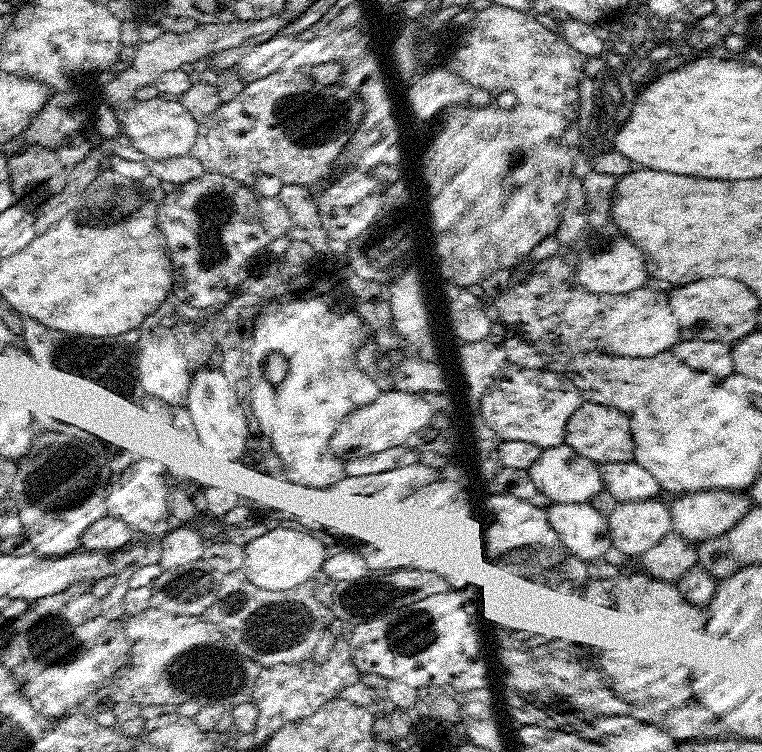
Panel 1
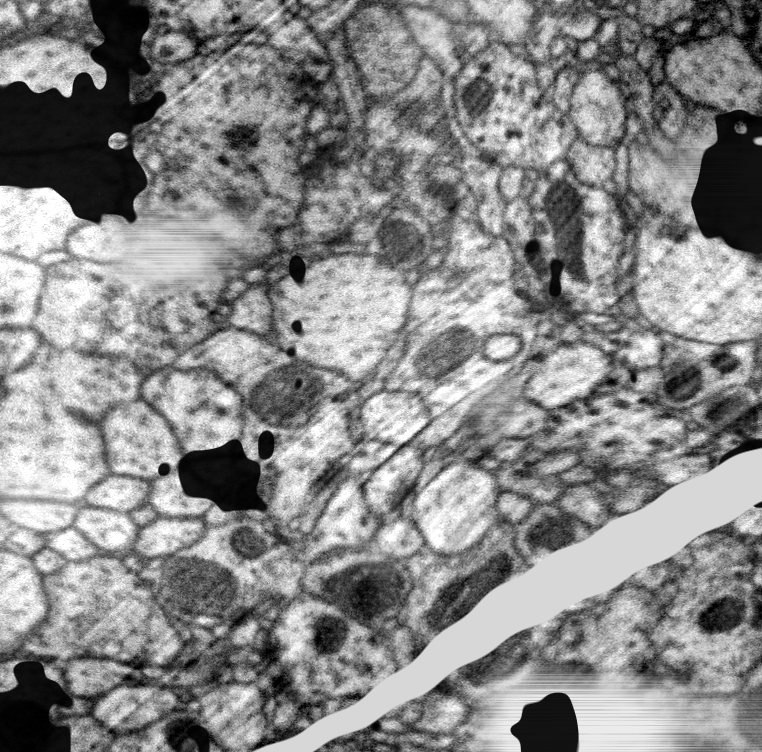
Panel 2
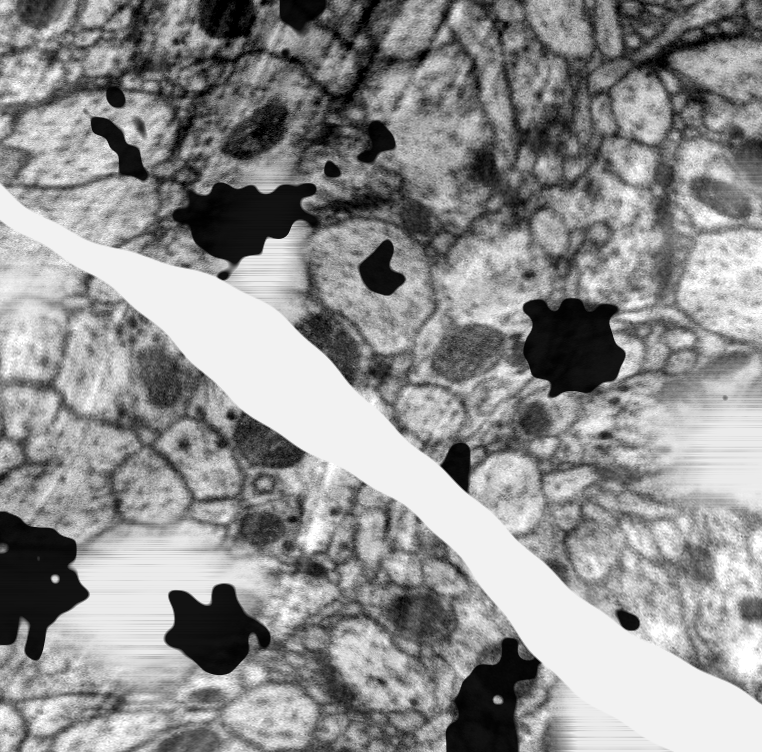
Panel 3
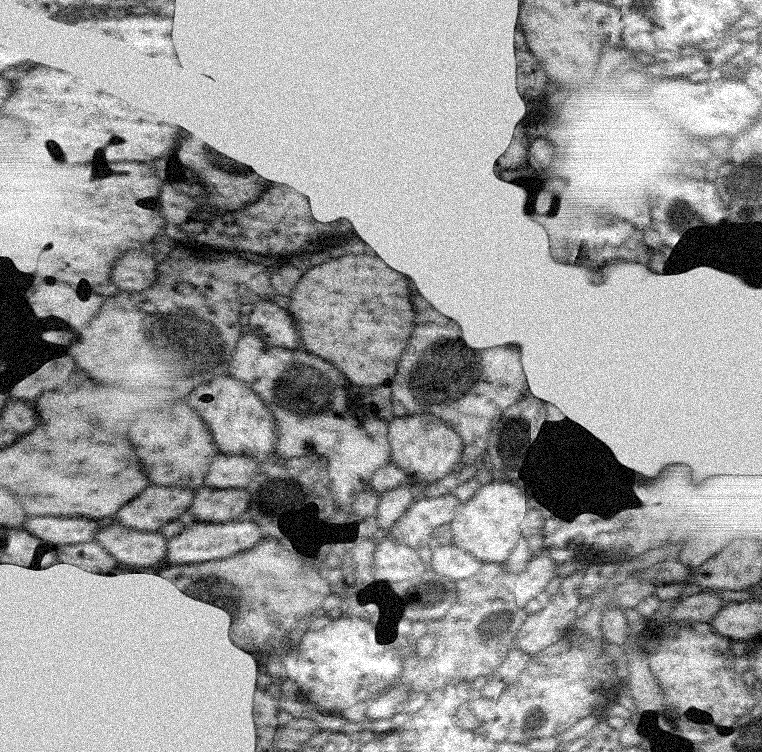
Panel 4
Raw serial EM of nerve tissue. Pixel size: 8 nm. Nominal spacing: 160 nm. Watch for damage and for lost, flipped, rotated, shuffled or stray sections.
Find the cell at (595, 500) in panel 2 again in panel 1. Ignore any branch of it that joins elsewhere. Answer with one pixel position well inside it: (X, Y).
(182, 547)

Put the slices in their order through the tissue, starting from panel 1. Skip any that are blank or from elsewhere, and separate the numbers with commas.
1, 2, 3, 4

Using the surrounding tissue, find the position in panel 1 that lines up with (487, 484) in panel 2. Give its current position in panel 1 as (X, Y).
(247, 541)

